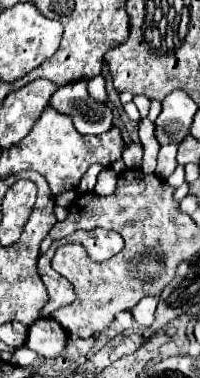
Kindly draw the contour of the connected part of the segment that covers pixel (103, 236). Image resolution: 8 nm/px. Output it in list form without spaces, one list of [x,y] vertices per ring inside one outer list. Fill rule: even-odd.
[[[92,229],[92,231],[78,231],[72,237],[64,237],[66,243],[80,243],[92,261],[106,261],[116,255],[124,247],[124,239],[116,231],[106,229]]]

